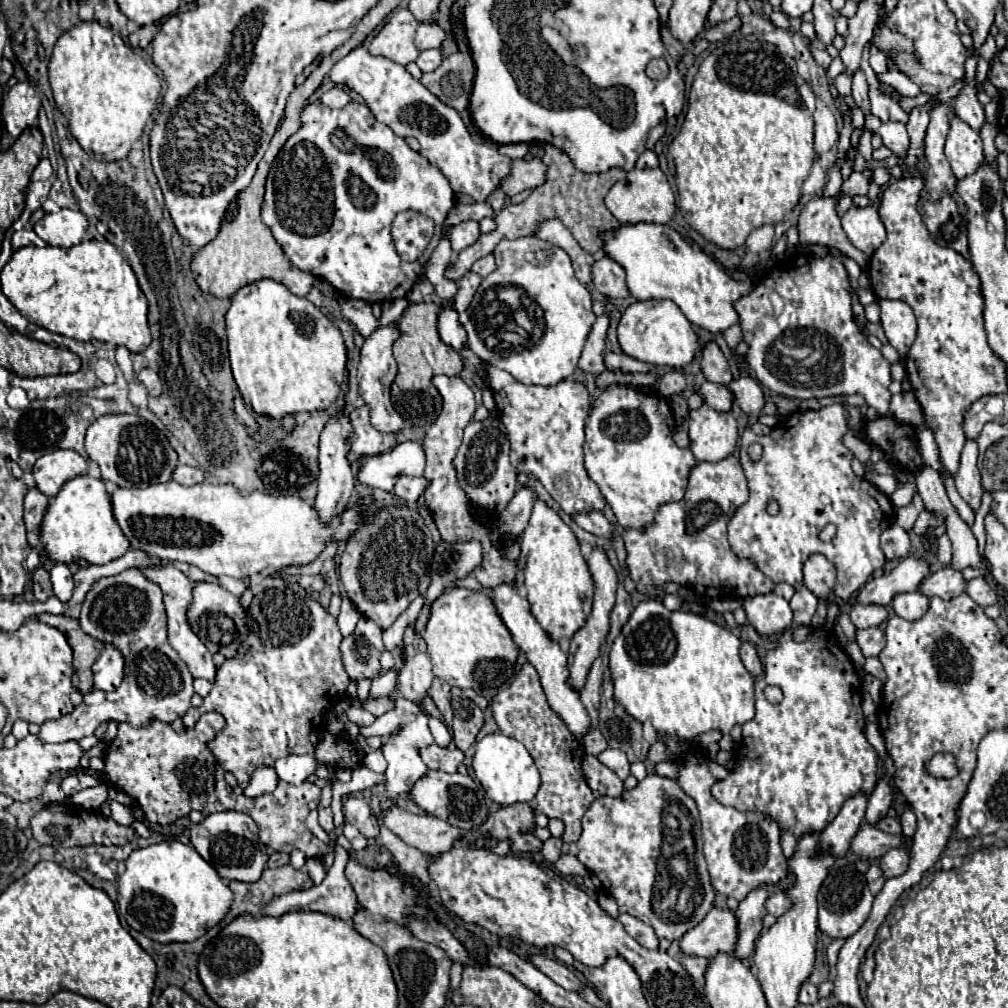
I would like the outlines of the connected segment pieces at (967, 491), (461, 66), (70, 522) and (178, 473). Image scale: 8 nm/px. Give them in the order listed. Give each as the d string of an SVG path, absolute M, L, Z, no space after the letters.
M973 439L965 441L965 447L961 451L961 465L954 477L954 483L959 495L973 509L979 509L983 489L981 489L981 477L979 477L979 469L977 469L977 441L973 441Z
M453 53L445 57L443 63L433 73L423 73L421 83L445 105L453 107L455 111L463 111L469 105L473 77L475 65L471 55Z
M79 475L63 483L57 497L49 501L39 525L39 539L47 557L65 565L73 565L79 559L95 565L105 565L125 555L125 551L129 549L123 531L119 531L119 525L111 515L111 497L105 483L87 475Z
M177 465L173 471L173 481L181 483L181 485L197 485L197 467Z

